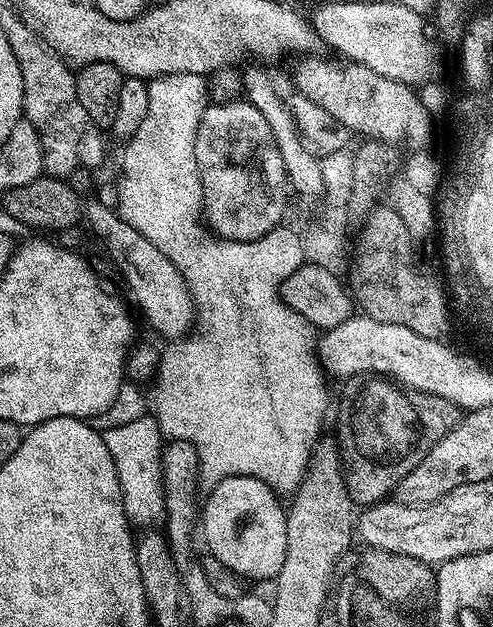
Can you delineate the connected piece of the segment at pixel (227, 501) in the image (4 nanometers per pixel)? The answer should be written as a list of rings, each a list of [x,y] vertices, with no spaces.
[[[229,476],[223,478],[220,482],[214,483],[210,487],[211,495],[206,495],[205,501],[201,506],[201,538],[207,541],[210,557],[221,560],[221,564],[225,564],[225,568],[229,568],[235,574],[243,575],[244,579],[252,580],[251,578],[268,578],[274,580],[279,577],[281,572],[281,564],[285,564],[285,548],[287,547],[287,512],[284,503],[279,503],[279,498],[272,487],[266,486],[261,480],[257,480],[253,476]]]

